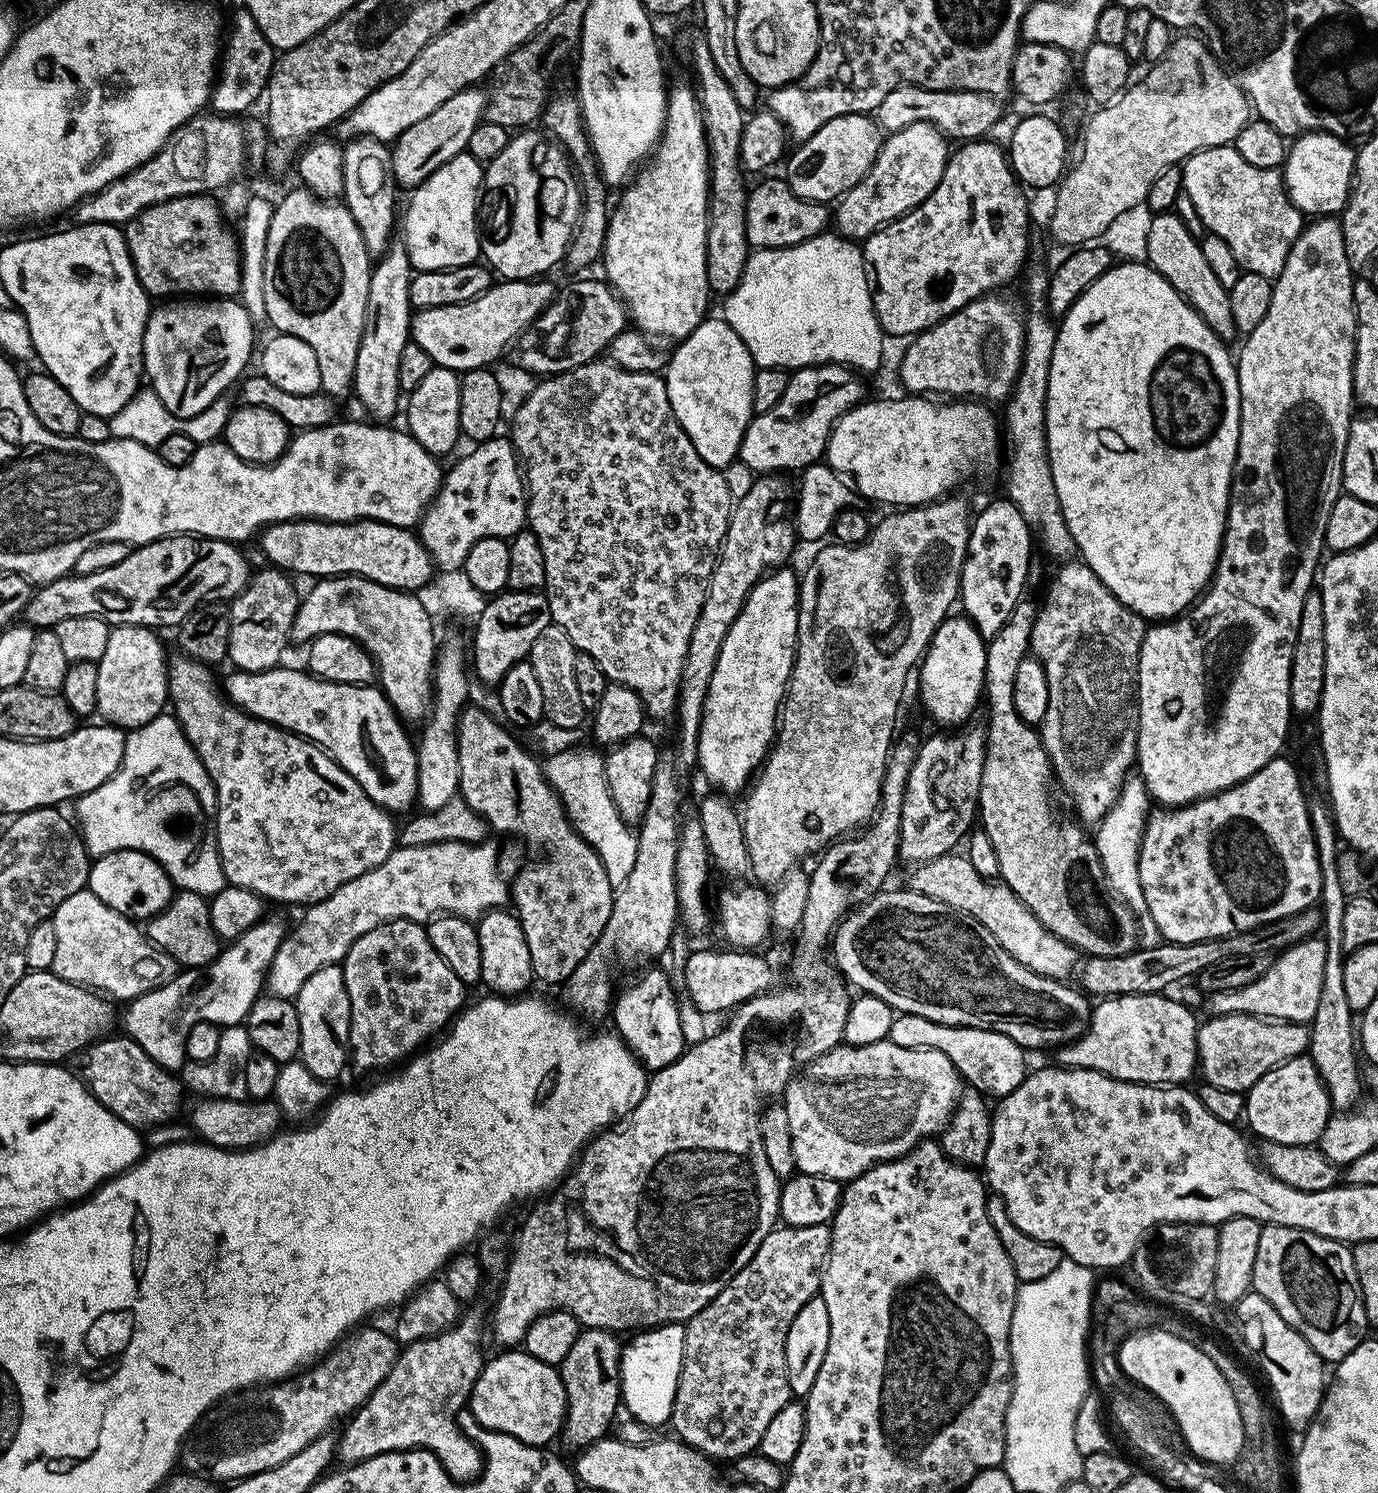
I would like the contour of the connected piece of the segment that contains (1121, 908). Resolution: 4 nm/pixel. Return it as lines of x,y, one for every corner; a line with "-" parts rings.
1033,558
1028,563
1025,590
1020,601
1014,606
1006,626
998,630
986,644
986,670
984,671
984,691
986,708
988,704
988,724
984,741
984,765
982,766
982,786
978,805
978,824
984,827
988,840
992,843
992,852
996,855
996,868
1000,871
999,879
1031,912
1066,943
1073,944
1077,950
1088,956
1121,956
1135,952
1140,944
1140,927
1136,925
1136,916
1124,903
1123,898
1110,886
1102,858
1096,849
1095,839
1088,836
1085,825
1072,820
1059,820
1052,813
1052,804
1048,801
1048,787
1054,784
1054,773
1044,740
1033,725
1027,724
1014,706
1014,677
1018,665
1032,651
1034,622
1041,610
1036,602
1036,592
1045,587
1044,564
1040,558

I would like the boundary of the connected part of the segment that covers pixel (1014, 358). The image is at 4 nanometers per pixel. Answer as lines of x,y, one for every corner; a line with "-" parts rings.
989,294
971,300
909,344
900,364
900,380
909,393
924,394
929,388
941,392
944,398
1004,402
1012,395
1024,357
1024,321
1015,306
1007,304
1000,294

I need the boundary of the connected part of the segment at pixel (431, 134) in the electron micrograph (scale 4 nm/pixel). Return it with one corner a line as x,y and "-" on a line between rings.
473,86
446,98
438,110
426,114
422,122
414,122
410,130
402,130
400,137
391,145
392,176
401,189
417,188
438,166
450,162
458,154
462,154
470,142
470,134
482,123
488,106
487,91
480,86

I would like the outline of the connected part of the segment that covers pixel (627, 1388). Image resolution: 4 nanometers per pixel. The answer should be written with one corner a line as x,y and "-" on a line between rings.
662,1324
658,1328
640,1330
631,1337
629,1344
623,1345
620,1353
620,1395
623,1407
628,1407
627,1415
633,1420
647,1424
649,1428
659,1429
659,1424
667,1425
672,1418
674,1394
684,1357
684,1324

